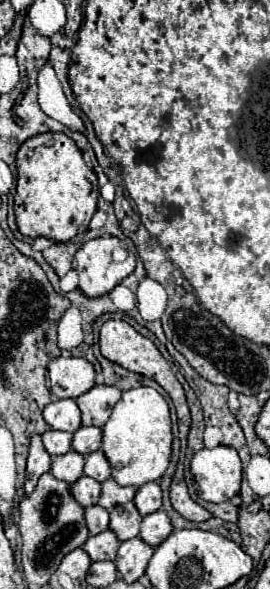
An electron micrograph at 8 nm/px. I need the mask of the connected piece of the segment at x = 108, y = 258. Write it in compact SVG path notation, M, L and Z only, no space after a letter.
M100 236L100 238L94 238L94 240L88 240L84 242L78 252L74 254L74 262L72 262L74 270L78 272L78 278L80 278L80 290L94 298L94 296L102 296L106 292L110 292L116 284L122 282L122 278L126 278L128 274L134 272L134 266L136 266L136 258L134 258L134 252L130 252L128 244L116 236Z

